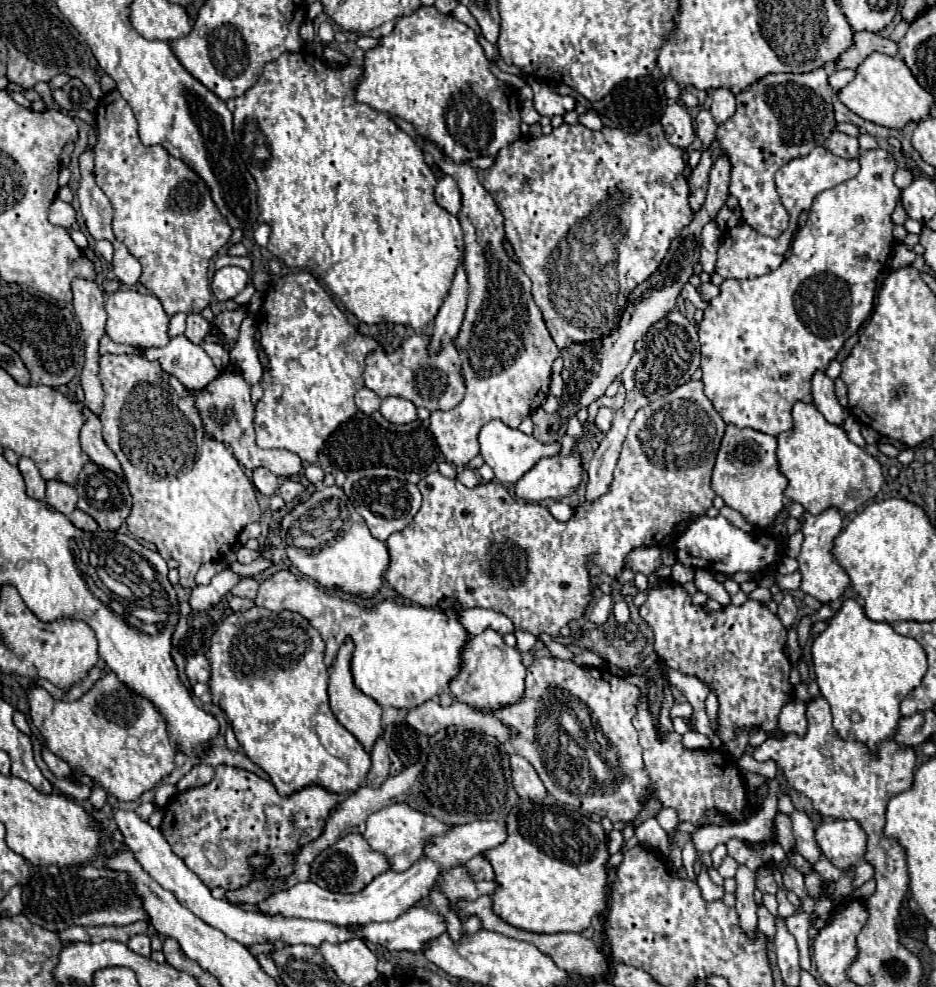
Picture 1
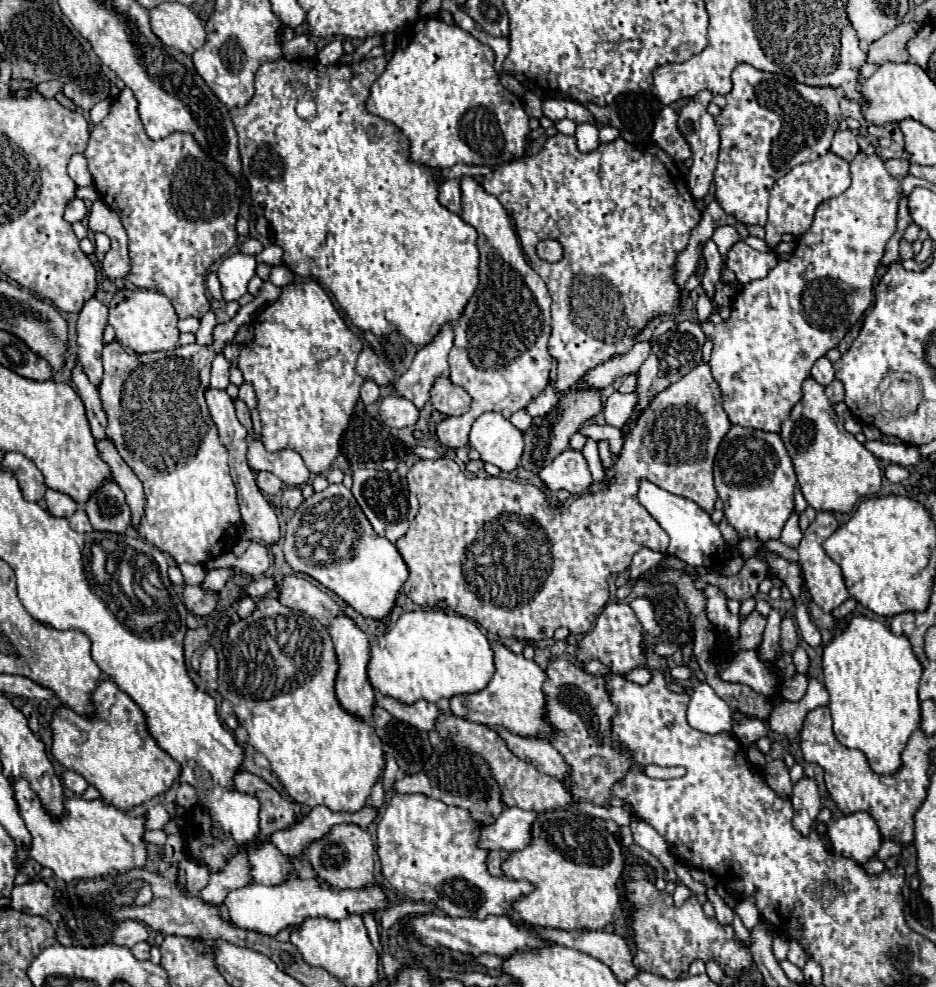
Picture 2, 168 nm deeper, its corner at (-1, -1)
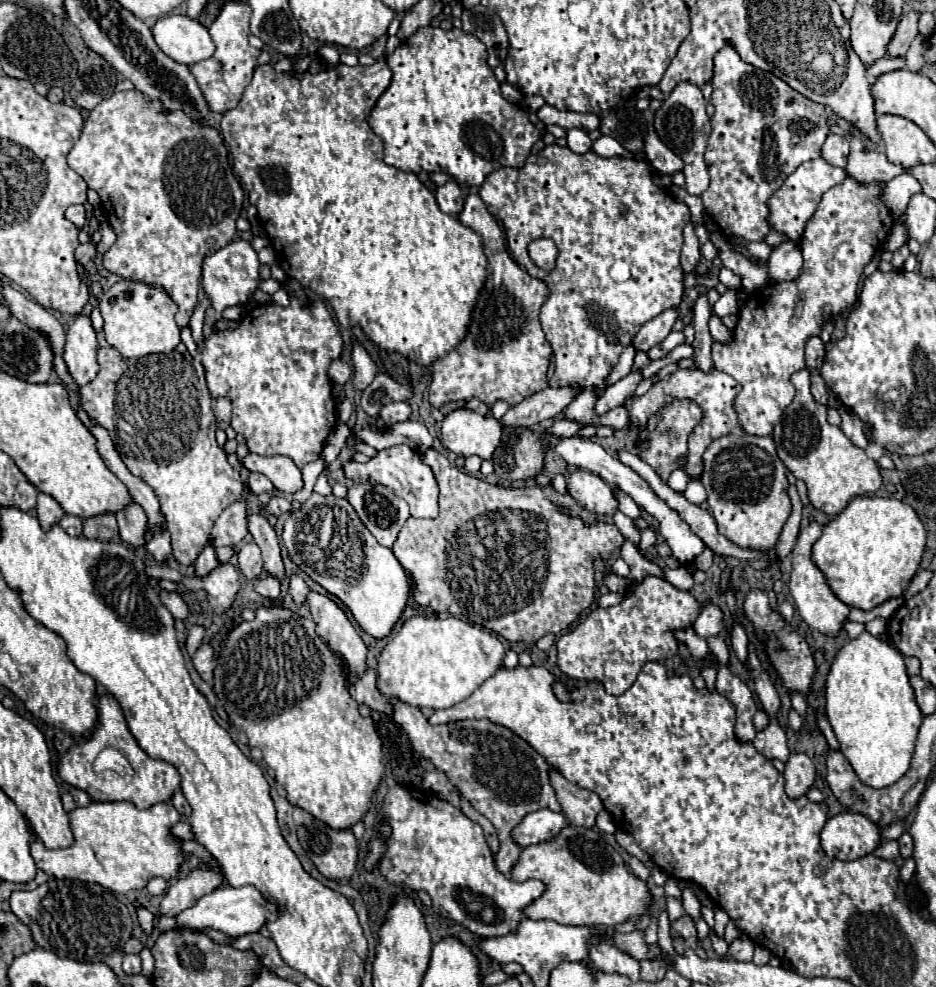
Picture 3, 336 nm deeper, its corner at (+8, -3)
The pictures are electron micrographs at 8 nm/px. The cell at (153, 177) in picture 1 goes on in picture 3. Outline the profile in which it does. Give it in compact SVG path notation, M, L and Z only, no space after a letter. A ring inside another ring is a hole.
M115 92L89 112L81 138L71 148L67 162L87 186L99 194L101 212L117 234L117 242L103 254L103 266L123 280L137 280L163 288L179 306L175 322L187 326L197 306L203 260L231 242L235 220L241 214L245 198L217 130L191 122L183 112L163 114L161 104L145 102L141 92Z

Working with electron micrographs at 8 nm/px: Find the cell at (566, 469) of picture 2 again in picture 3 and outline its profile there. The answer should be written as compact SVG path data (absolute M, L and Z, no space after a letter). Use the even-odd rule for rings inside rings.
M573 470L567 478L567 492L587 510L611 516L617 510L617 500L613 498L611 486L587 470Z

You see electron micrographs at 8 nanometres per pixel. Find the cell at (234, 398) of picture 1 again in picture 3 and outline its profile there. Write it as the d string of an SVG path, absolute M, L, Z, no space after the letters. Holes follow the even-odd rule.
M247 454L241 464L249 470L249 472L259 472L265 474L273 486L283 492L283 494L295 494L303 488L303 480L301 480L301 470L295 466L295 462L287 456L273 456L273 458L265 458L259 454Z

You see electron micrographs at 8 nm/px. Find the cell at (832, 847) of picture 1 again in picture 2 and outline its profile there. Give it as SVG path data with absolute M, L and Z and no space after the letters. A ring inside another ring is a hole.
M854 812L830 822L828 836L836 854L860 864L872 860L882 844L878 824L868 812Z

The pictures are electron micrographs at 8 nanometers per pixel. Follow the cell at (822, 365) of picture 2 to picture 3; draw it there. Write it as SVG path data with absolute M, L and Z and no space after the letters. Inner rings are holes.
M811 338L807 342L807 348L805 348L805 364L807 364L807 370L821 370L823 366L823 356L825 356L825 346L821 342L821 338Z

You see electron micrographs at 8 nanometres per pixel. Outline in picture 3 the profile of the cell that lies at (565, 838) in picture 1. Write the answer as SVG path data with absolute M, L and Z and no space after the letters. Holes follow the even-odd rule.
M567 824L547 842L523 848L517 864L509 872L511 880L537 878L545 884L541 898L533 900L523 914L531 920L553 920L567 926L601 926L621 924L631 916L647 912L647 884L633 876L619 852L607 844L603 834L593 828Z

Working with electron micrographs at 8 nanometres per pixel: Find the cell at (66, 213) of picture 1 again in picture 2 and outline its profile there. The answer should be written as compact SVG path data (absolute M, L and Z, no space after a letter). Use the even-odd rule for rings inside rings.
M72 200L70 204L68 204L68 208L66 208L66 212L64 212L64 218L70 222L70 224L74 224L74 222L80 222L80 220L84 220L86 218L86 214L88 214L88 210L86 210L86 204L82 202L82 200Z

